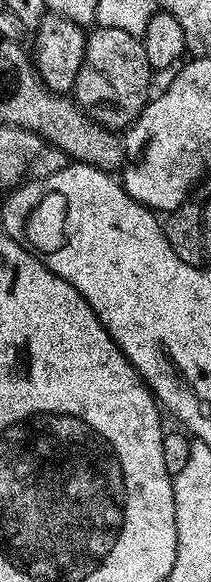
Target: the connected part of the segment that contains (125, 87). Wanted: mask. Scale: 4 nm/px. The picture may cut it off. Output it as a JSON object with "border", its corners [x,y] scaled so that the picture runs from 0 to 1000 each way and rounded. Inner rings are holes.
{"border":[[[460,45],[408,70],[408,91],[389,98],[389,119],[370,119],[351,168],[379,189],[427,203],[512,223],[569,229],[640,211],[697,180],[711,168],[701,148],[720,134],[730,124],[711,105],[692,105],[692,84],[649,62],[578,57],[578,50]]]}

